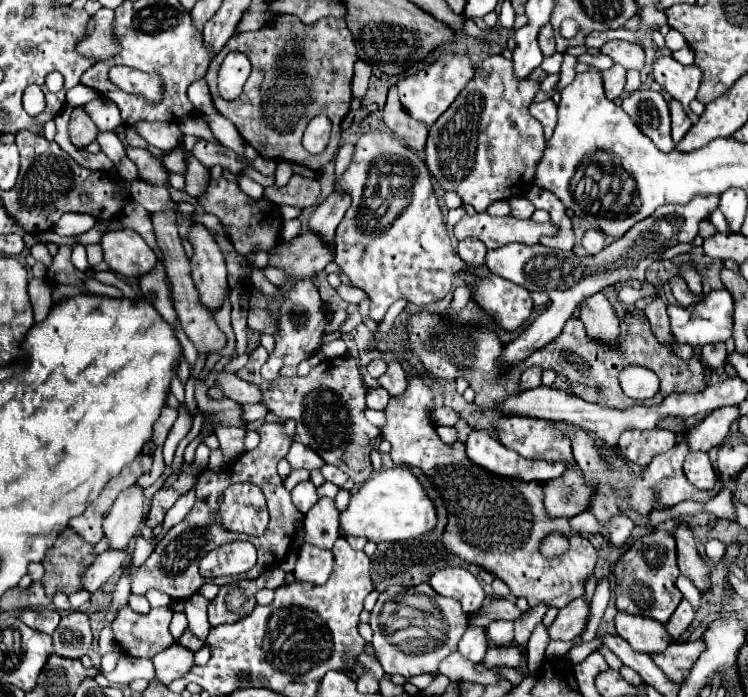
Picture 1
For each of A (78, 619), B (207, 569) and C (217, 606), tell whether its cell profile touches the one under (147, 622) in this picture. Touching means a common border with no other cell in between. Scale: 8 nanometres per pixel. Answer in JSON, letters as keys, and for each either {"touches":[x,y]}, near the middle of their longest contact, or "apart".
{"A":"apart","B":"apart","C":"apart"}

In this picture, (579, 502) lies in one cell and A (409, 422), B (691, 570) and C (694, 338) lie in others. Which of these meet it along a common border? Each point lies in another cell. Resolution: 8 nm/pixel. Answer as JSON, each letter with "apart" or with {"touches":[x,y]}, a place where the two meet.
{"A":{"touches":[546,509]},"B":"apart","C":"apart"}

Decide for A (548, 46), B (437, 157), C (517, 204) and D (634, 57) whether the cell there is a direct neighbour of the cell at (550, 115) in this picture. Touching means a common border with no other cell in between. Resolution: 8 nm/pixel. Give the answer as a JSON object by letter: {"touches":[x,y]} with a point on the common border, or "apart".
{"A":"apart","B":{"touches":[536,120]},"C":"apart","D":"apart"}

